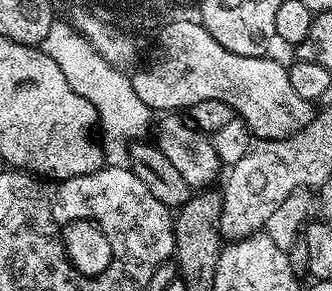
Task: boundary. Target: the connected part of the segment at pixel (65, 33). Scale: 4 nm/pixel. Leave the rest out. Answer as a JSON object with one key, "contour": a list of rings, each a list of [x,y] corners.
{"contour":[[[56,18],[48,28],[44,42],[38,46],[60,66],[72,90],[92,102],[93,108],[97,110],[105,165],[114,168],[127,167],[130,161],[130,145],[136,137],[145,133],[143,131],[151,118],[151,122],[154,118],[150,108],[135,93],[131,77],[122,73],[125,71],[117,65],[108,63],[69,21],[62,22],[62,19]]]}

